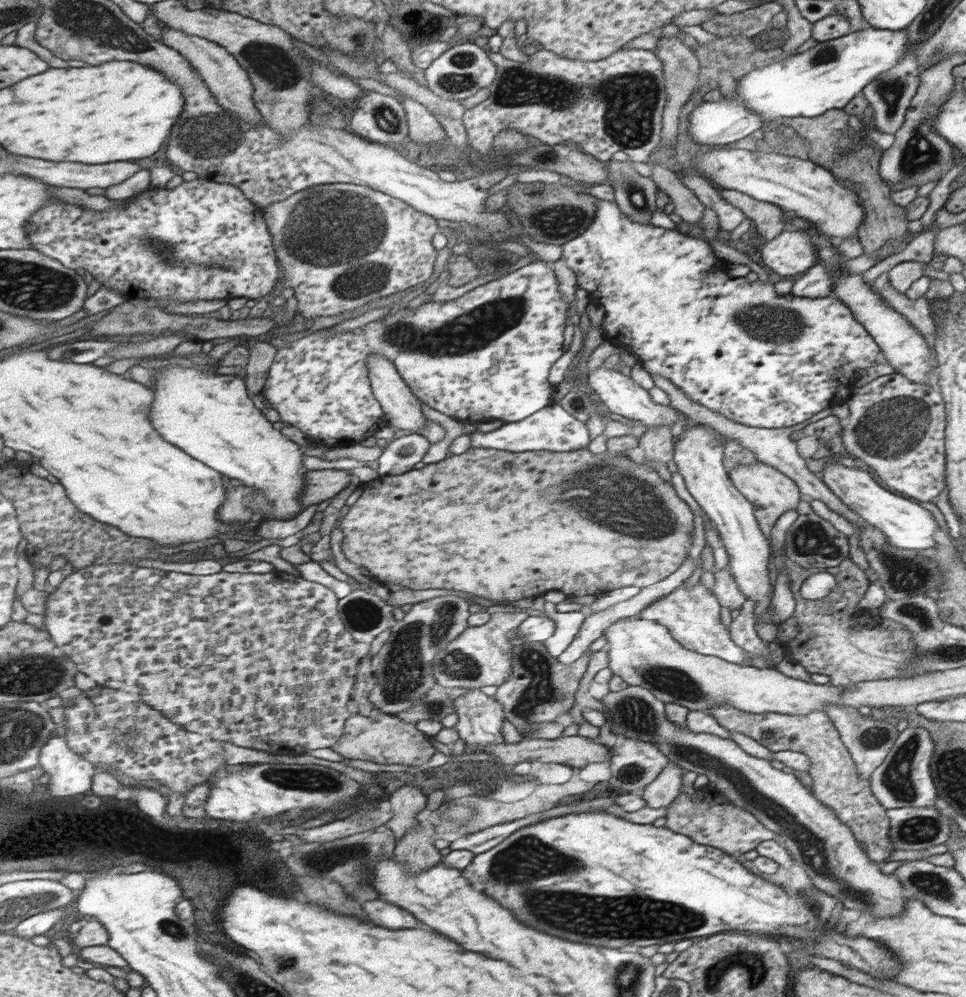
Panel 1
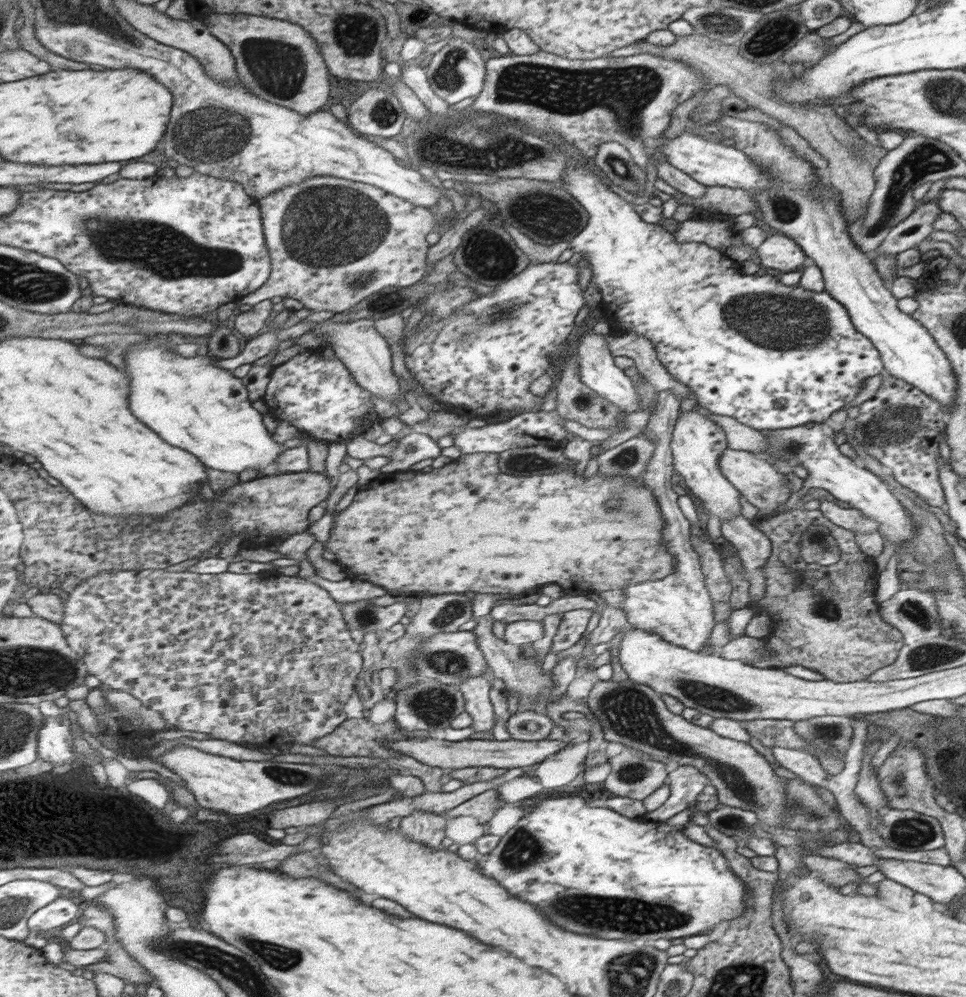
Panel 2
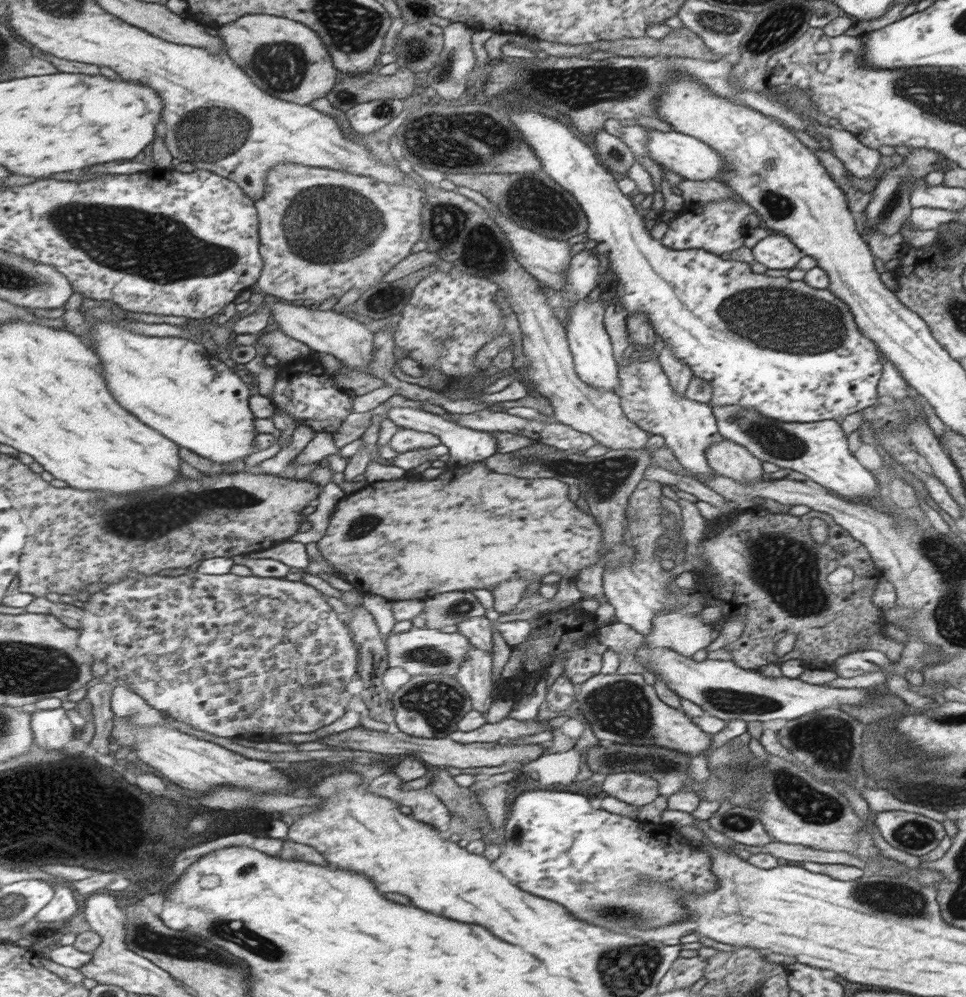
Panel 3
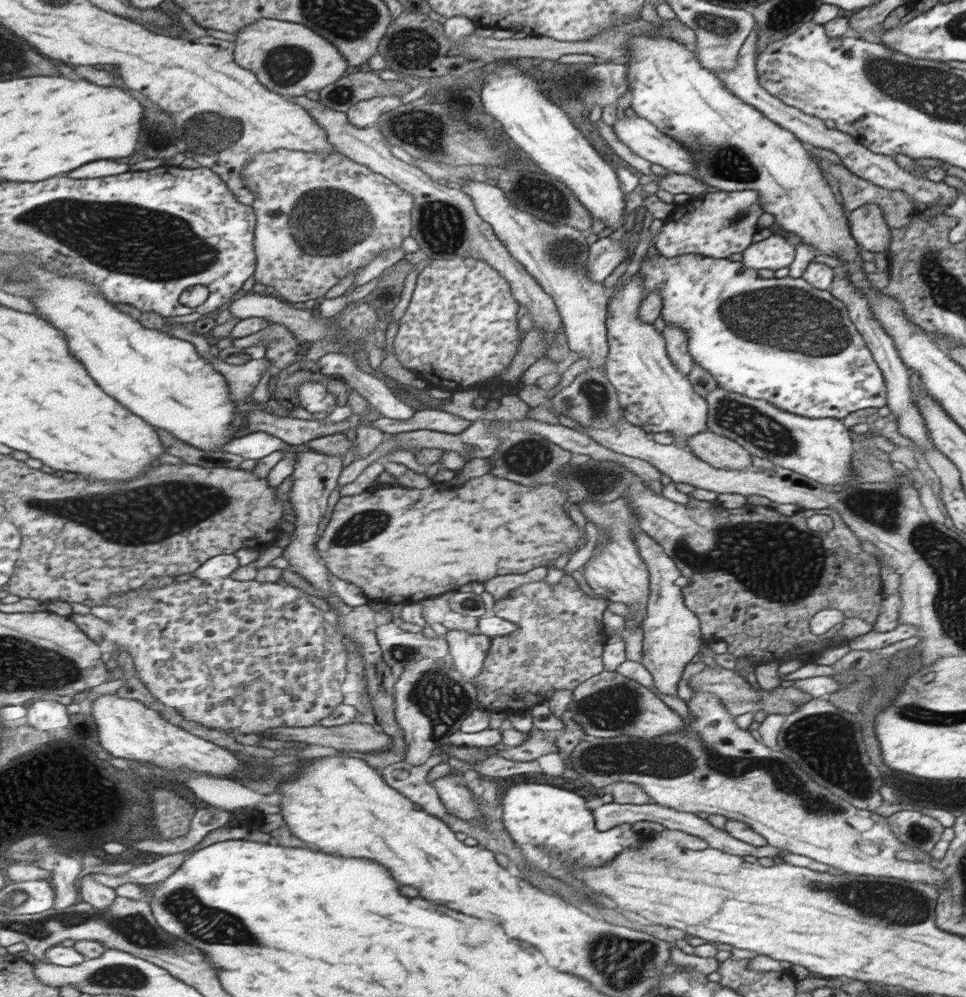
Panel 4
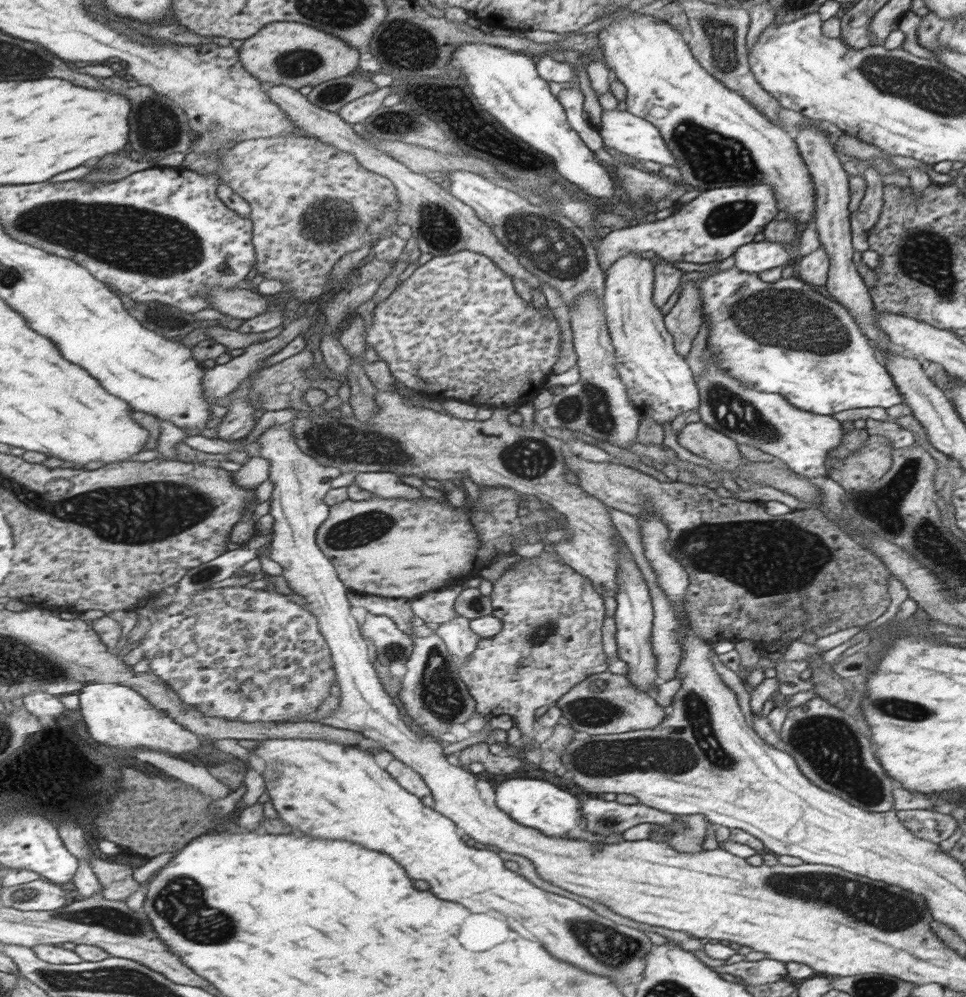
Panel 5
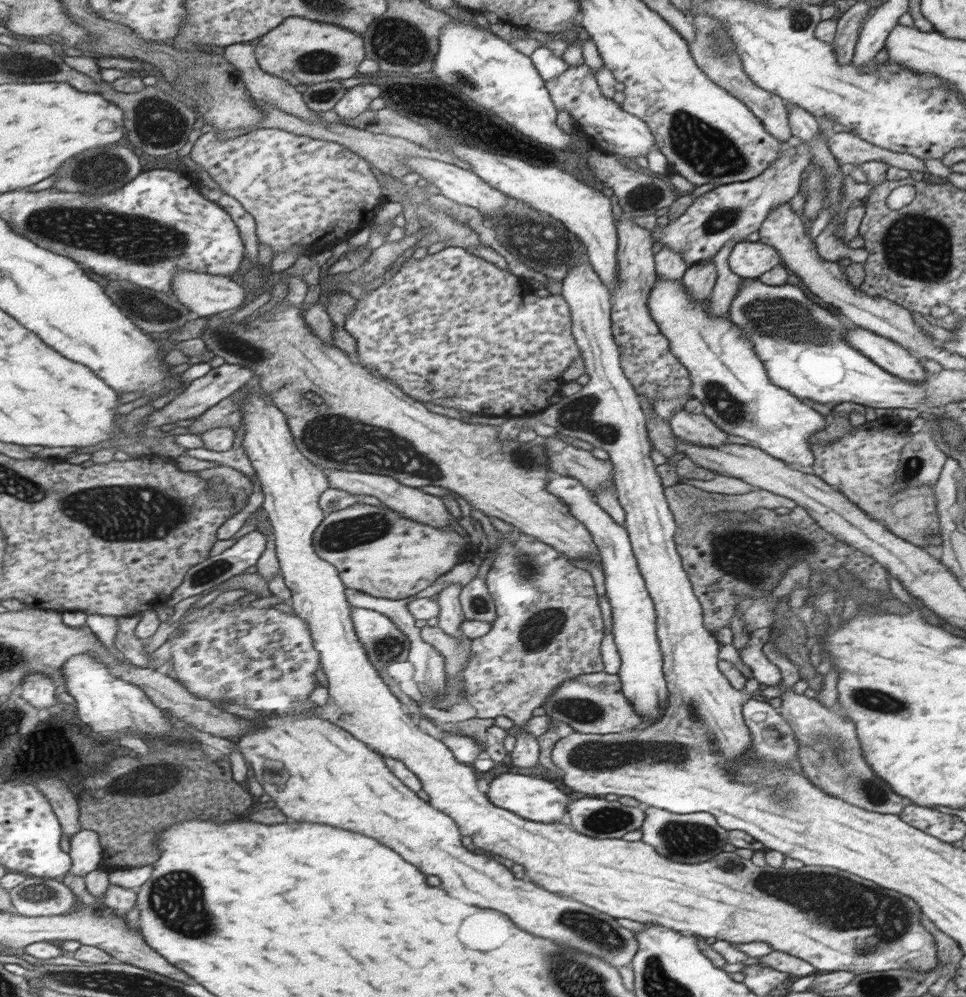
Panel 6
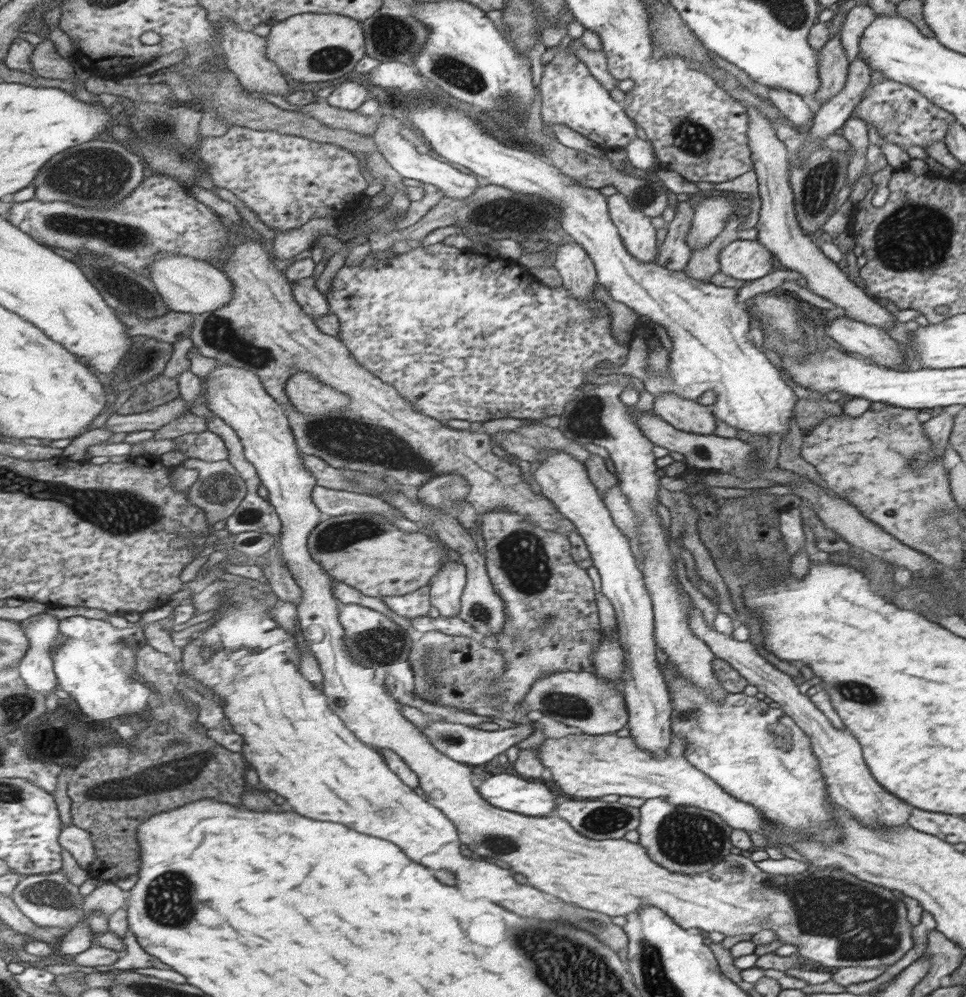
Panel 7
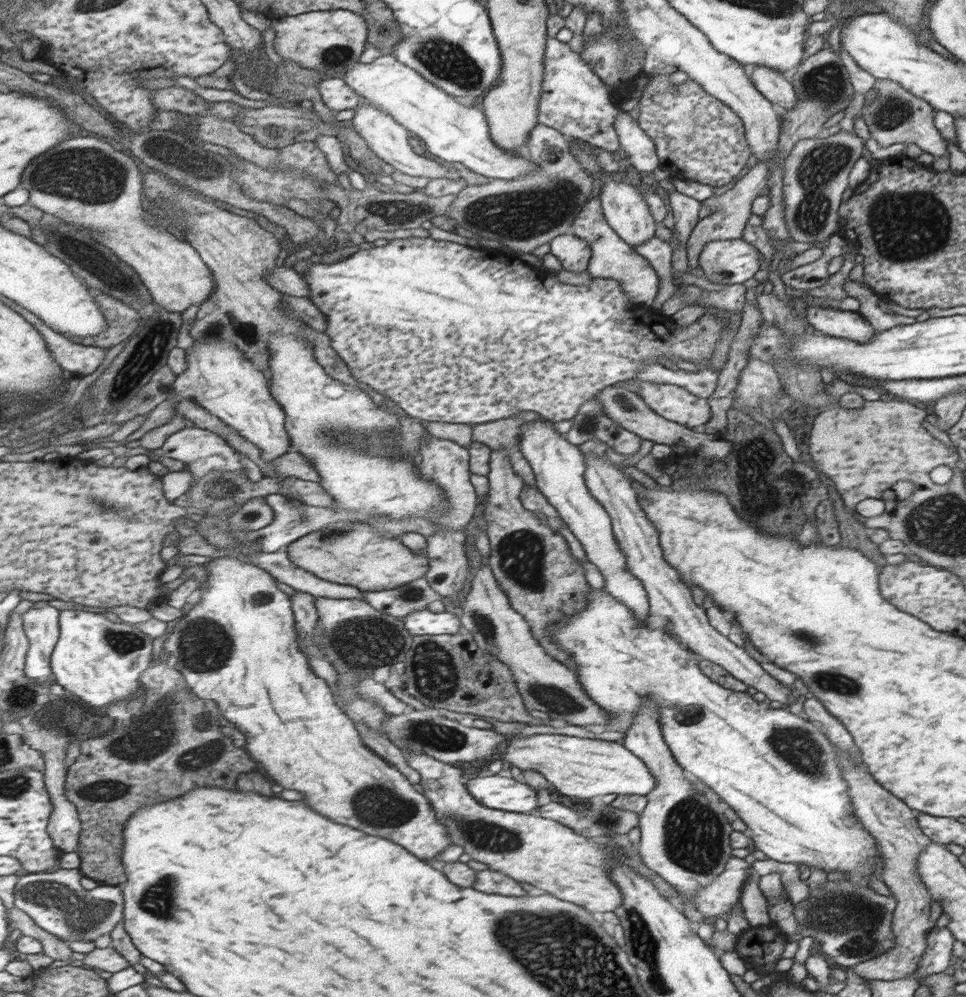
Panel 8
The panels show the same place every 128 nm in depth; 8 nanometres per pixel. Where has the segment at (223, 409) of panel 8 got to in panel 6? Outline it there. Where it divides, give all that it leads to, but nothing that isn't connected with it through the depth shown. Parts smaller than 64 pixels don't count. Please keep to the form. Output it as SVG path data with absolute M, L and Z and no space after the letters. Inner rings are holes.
M243 390L242 398L240 398L240 405L242 405L242 413L244 413L244 426L246 427L246 434L243 446L246 449L247 455L259 474L261 484L263 486L263 491L265 494L264 505L268 512L270 520L272 520L277 535L277 545L279 557L283 566L283 574L287 586L290 588L293 598L292 606L295 607L295 611L298 612L298 616L301 616L304 620L308 621L311 631L313 632L313 637L315 640L315 647L321 652L322 663L324 663L324 671L329 678L329 700L322 707L323 716L326 720L334 721L339 724L342 728L348 729L350 732L354 733L354 736L358 740L365 741L372 748L377 749L384 756L388 758L395 758L401 760L419 779L422 783L422 788L426 794L428 794L428 800L434 808L441 809L442 812L448 814L448 816L453 817L458 823L458 828L461 828L462 836L468 836L472 838L472 844L476 845L478 850L490 852L490 854L498 854L502 858L508 858L512 862L522 865L525 870L526 878L532 883L541 885L542 888L546 888L548 892L558 893L559 896L566 896L567 898L572 898L577 902L584 905L589 905L592 908L598 909L600 912L606 913L607 915L613 916L615 919L618 918L628 918L628 920L635 920L641 923L656 923L658 926L663 926L665 929L674 930L675 932L685 933L688 930L694 936L702 937L705 939L716 938L717 941L726 940L726 942L736 943L736 944L746 944L751 942L764 942L770 944L774 951L784 951L786 954L791 954L792 956L797 956L802 960L812 964L817 971L826 972L836 972L836 971L850 971L855 975L862 974L864 972L884 972L887 970L894 969L914 969L919 972L920 975L928 974L929 970L936 968L939 965L939 960L937 960L937 944L932 937L930 932L924 929L921 924L924 915L921 912L921 906L917 904L916 901L908 896L904 896L901 893L889 890L888 888L882 888L882 886L870 882L870 880L862 879L861 877L852 875L848 872L838 870L838 868L833 867L814 867L814 866L802 866L802 869L792 870L786 868L772 868L772 866L766 865L755 866L750 859L742 858L733 852L722 851L720 854L714 856L706 862L698 864L684 864L676 863L665 856L662 856L657 852L657 849L653 845L646 844L642 841L628 841L622 838L590 838L585 834L580 834L576 832L573 827L567 822L558 823L539 823L538 821L526 820L524 817L518 816L515 812L510 812L509 809L500 808L491 802L488 802L488 798L478 790L476 786L476 774L470 766L466 766L466 763L460 763L456 761L452 751L448 749L446 743L441 740L437 740L432 736L426 736L422 730L418 730L416 724L412 724L412 720L406 720L408 716L404 714L402 710L402 704L398 702L396 696L392 696L392 692L388 690L388 686L382 682L382 678L378 676L376 668L372 666L370 660L368 660L366 651L362 646L362 643L358 640L353 619L353 604L349 601L348 588L346 586L345 580L341 577L341 572L338 570L337 566L334 566L330 561L324 560L316 549L315 536L317 535L318 528L325 523L327 514L325 508L321 505L321 496L326 492L331 486L329 476L325 473L325 469L321 466L316 465L309 457L306 457L301 449L298 447L297 439L293 434L293 428L289 424L289 418L281 408L275 404L270 404L266 396L262 394L248 394Z

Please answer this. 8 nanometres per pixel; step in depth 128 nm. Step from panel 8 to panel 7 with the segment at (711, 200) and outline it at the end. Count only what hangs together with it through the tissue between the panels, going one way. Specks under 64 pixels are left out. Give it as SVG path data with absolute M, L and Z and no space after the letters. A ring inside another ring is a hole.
M746 216L728 219L722 232L719 232L706 246L691 251L690 260L687 262L685 273L689 277L710 282L711 276L719 272L719 254L724 246L729 245L733 240L756 240L758 230L747 228L738 230L742 224L746 224Z

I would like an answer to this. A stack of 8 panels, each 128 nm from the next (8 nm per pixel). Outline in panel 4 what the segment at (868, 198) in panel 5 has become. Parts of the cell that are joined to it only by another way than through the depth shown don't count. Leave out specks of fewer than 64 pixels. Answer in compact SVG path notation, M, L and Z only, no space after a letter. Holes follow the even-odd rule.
M868 203L849 212L850 232L857 246L870 252L885 252L891 232L879 204Z

